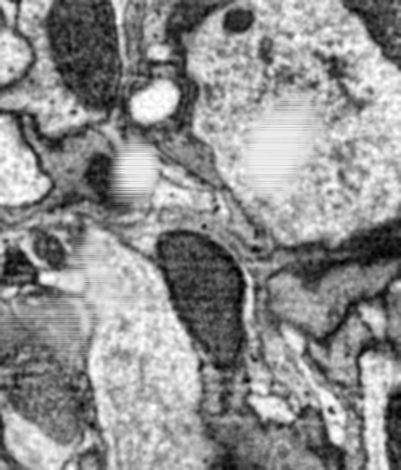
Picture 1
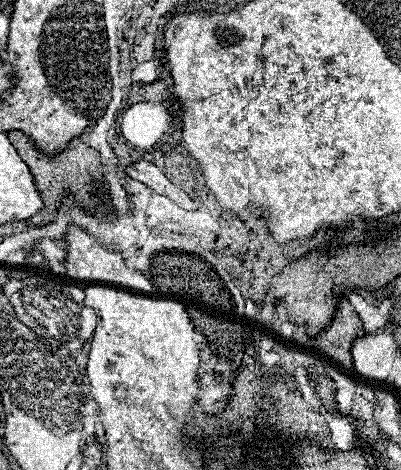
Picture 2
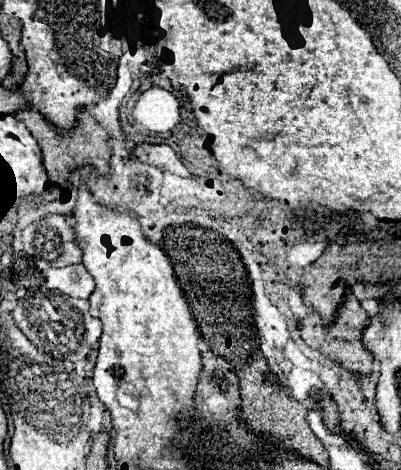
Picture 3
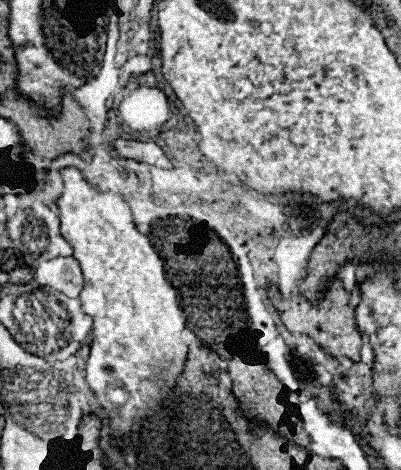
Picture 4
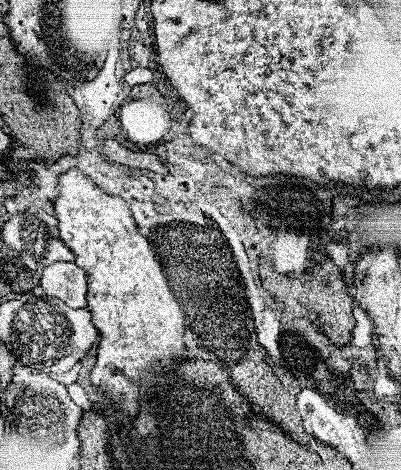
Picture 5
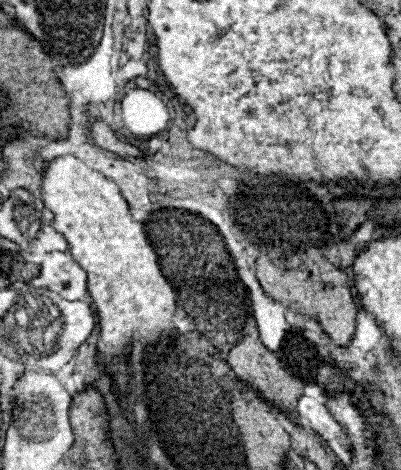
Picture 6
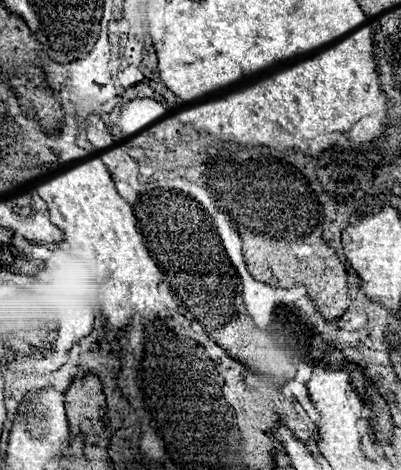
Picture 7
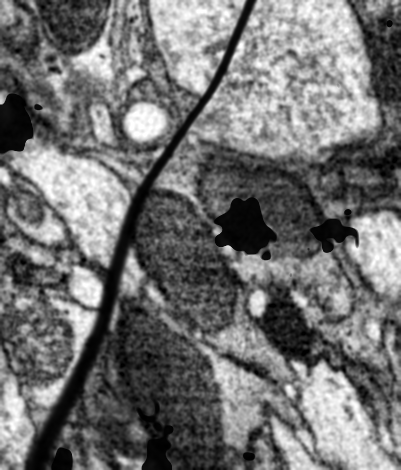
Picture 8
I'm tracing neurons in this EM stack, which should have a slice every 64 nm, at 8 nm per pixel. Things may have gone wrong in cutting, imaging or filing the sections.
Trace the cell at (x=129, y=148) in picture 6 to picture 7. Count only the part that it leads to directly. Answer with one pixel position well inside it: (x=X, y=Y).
(x=97, y=134)

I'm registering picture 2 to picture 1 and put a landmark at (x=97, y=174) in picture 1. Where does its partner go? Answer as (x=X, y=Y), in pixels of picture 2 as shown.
(x=93, y=193)

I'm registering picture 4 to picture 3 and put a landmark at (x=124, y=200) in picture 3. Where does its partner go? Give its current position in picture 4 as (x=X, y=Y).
(x=114, y=197)

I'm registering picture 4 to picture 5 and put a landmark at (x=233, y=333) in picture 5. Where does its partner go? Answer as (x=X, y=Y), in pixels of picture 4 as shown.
(x=230, y=324)

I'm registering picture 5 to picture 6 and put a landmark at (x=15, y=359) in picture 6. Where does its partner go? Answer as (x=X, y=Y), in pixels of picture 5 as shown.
(x=18, y=368)

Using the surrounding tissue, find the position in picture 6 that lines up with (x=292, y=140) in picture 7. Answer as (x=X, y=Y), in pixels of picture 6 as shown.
(x=305, y=161)

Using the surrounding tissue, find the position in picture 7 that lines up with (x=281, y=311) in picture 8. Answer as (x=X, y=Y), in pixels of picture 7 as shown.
(x=280, y=301)

